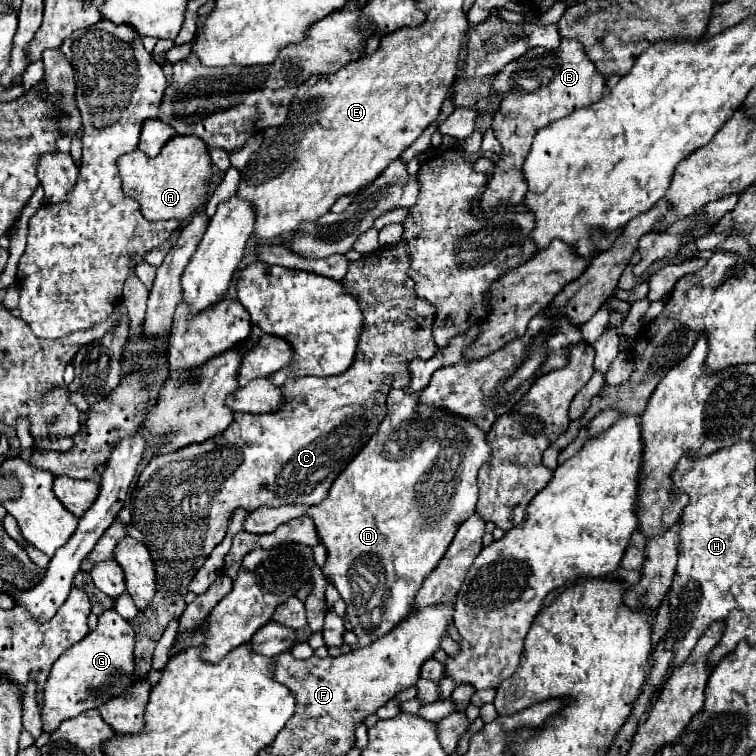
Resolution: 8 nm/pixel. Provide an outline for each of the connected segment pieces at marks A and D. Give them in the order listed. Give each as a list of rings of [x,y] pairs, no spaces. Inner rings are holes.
[[[172,136],[156,158],[146,158],[140,150],[118,160],[124,194],[134,198],[146,220],[184,220],[206,204],[208,186],[214,174],[208,146],[198,136]]]
[[[392,388],[386,408],[388,412],[378,432],[346,470],[338,474],[326,500],[306,510],[306,516],[314,520],[320,544],[324,544],[328,552],[322,572],[346,602],[358,642],[374,642],[410,614],[410,606],[424,578],[446,554],[458,526],[474,514],[478,500],[476,474],[490,458],[490,446],[482,430],[466,418],[420,406],[418,394],[408,392],[408,388]]]

